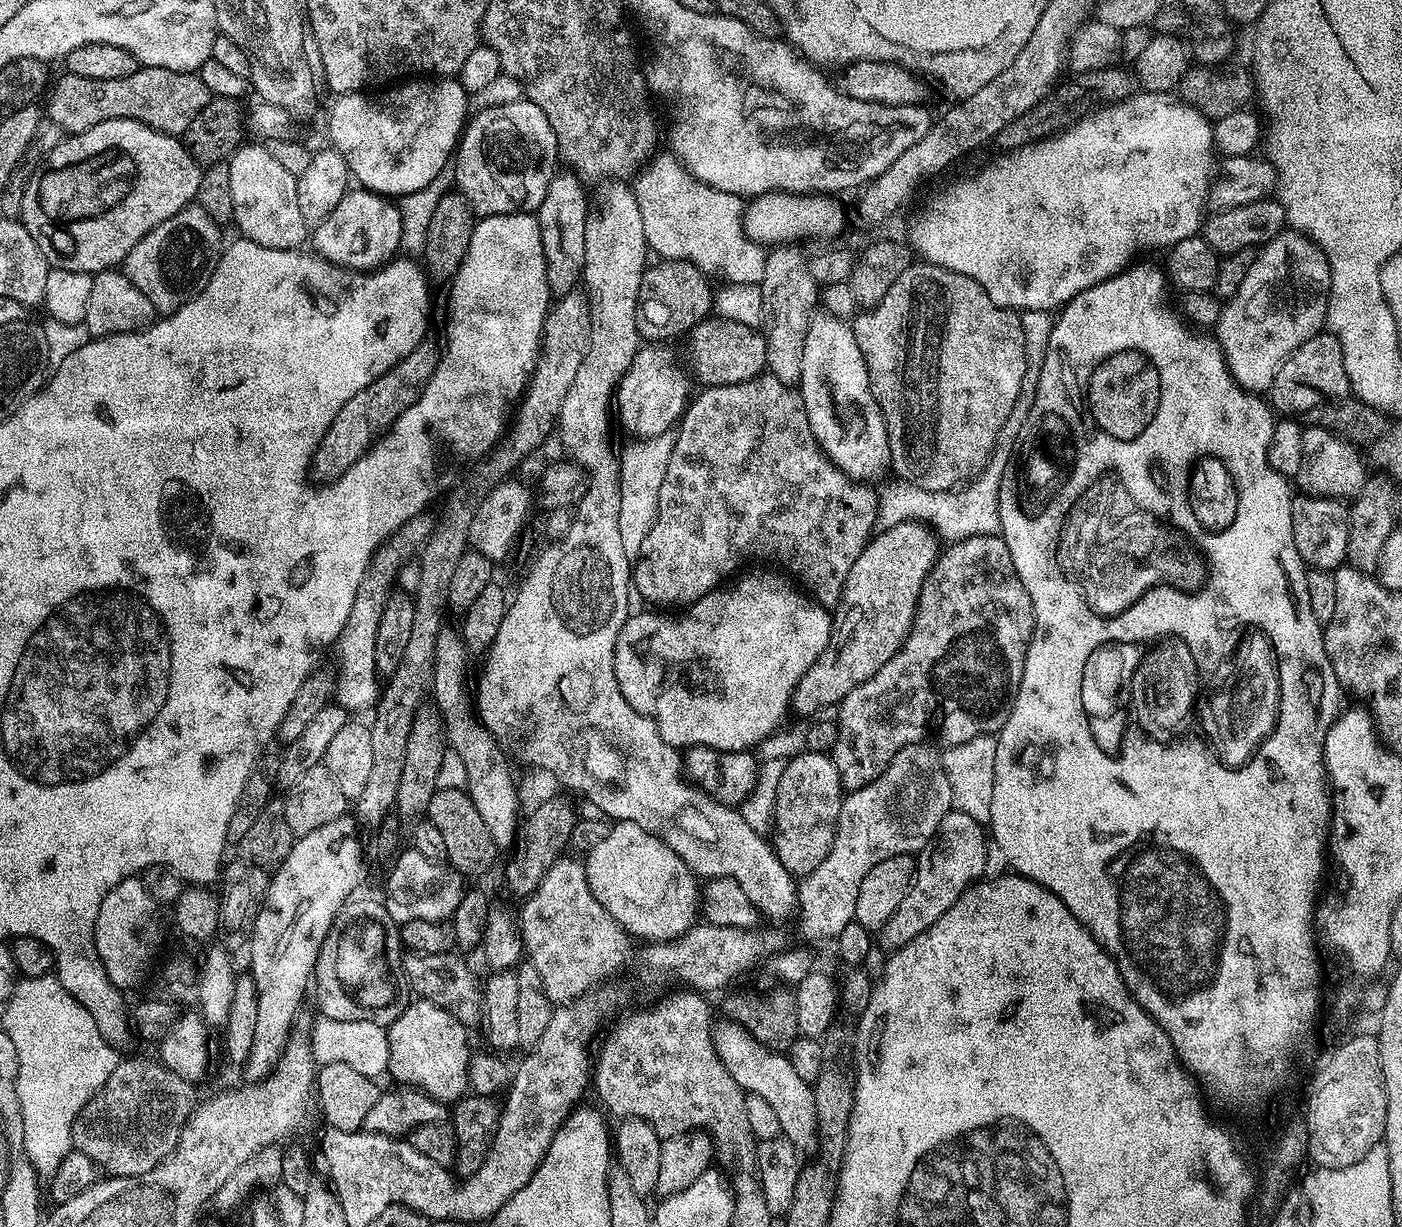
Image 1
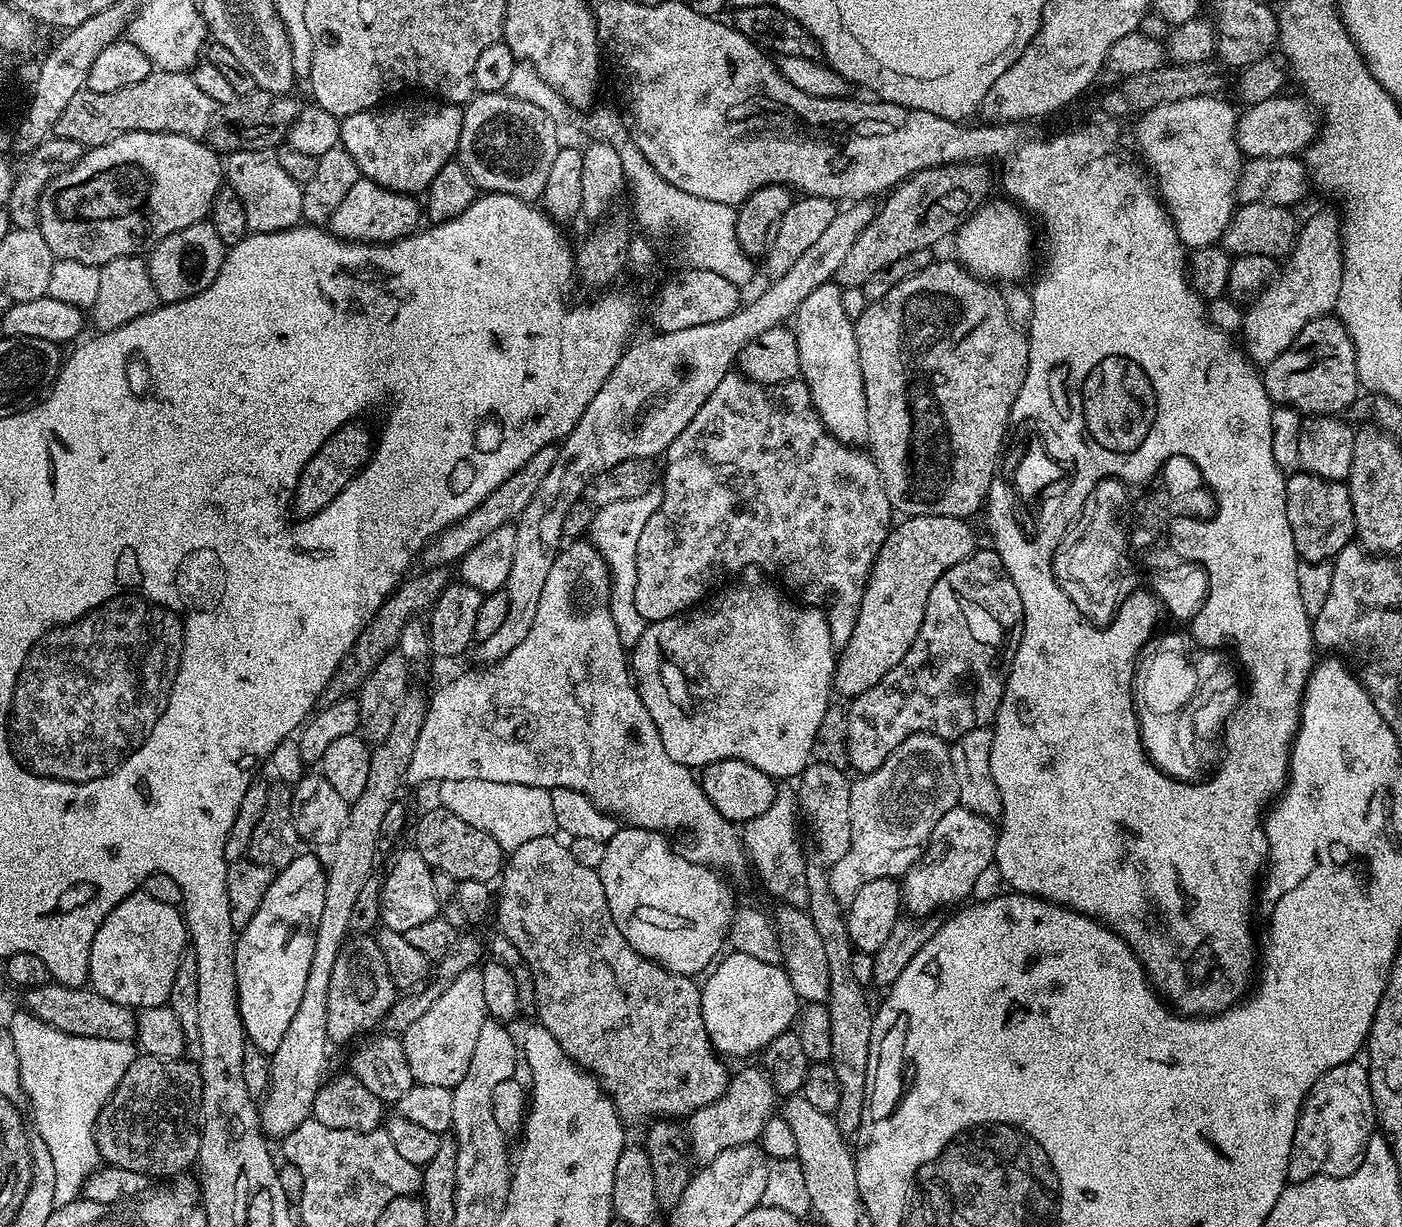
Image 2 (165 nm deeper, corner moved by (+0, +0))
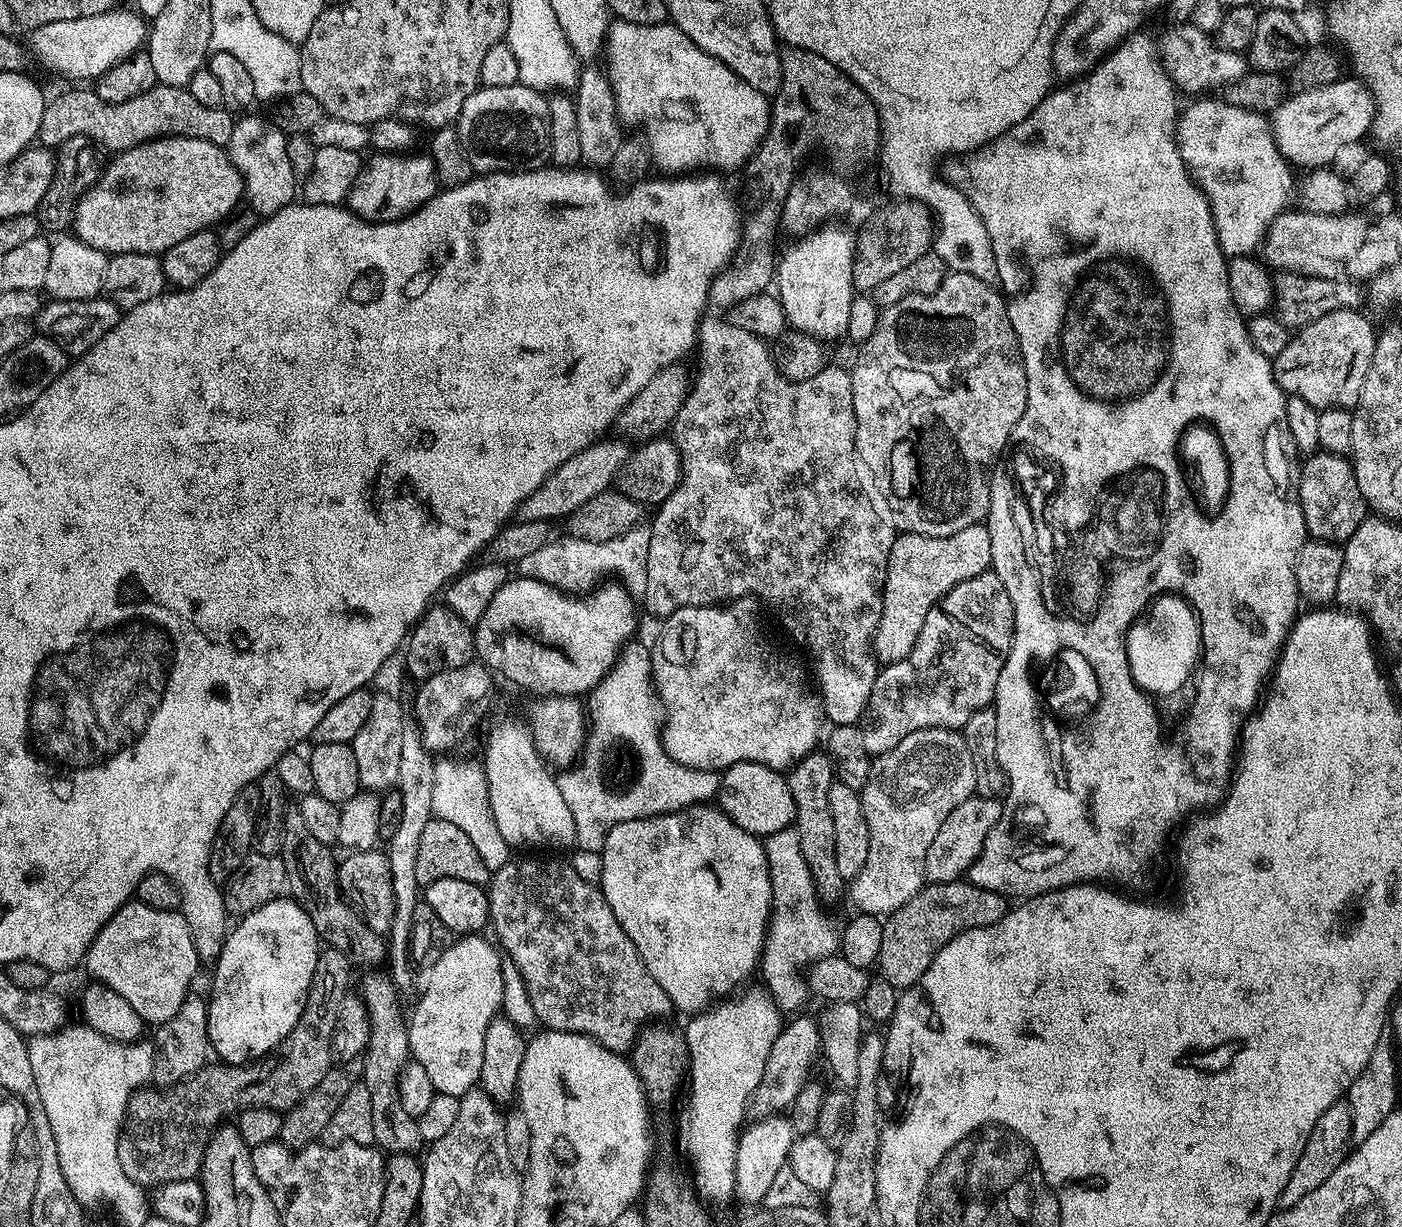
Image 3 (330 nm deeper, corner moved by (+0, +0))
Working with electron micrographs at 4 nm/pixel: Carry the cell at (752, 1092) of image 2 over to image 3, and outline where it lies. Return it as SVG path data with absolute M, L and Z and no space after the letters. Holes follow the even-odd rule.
M804 1015L789 1019L792 1021L789 1024L787 1021L781 1027L778 1038L774 1038L774 1046L770 1046L770 1054L766 1058L766 1070L762 1070L762 1082L758 1082L750 1101L750 1112L754 1114L753 1117L763 1118L791 1109L794 1098L798 1098L798 1090L802 1090L802 1086L808 1083L808 1071L811 1070L816 1056L818 1060L822 1049L819 1023Z

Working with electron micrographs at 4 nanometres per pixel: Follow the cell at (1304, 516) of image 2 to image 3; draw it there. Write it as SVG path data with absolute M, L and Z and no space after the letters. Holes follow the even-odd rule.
M1321 450L1307 457L1303 463L1304 469L1298 472L1298 495L1308 536L1343 545L1370 512L1362 498L1362 490L1358 490L1358 478L1352 469L1351 459Z

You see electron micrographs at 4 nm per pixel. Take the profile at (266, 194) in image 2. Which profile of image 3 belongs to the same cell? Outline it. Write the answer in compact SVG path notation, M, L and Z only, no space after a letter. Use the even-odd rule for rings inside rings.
M252 114L241 115L244 117L236 120L226 151L244 180L247 207L255 212L257 217L267 218L278 214L278 210L297 199L298 181L294 166L290 166L290 158L286 154L288 136L285 129L279 123L271 124L260 116L248 115Z

